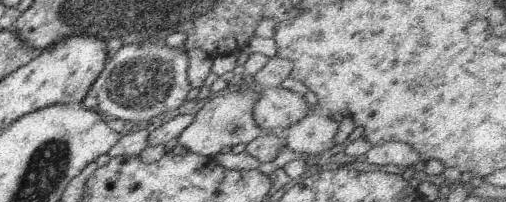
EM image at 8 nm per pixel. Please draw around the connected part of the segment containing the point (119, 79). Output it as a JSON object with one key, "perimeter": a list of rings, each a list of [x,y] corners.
{"perimeter":[[[165,40],[124,45],[94,81],[91,93],[98,104],[96,110],[106,118],[141,122],[179,108],[193,88],[188,82],[188,51],[169,47]]]}

